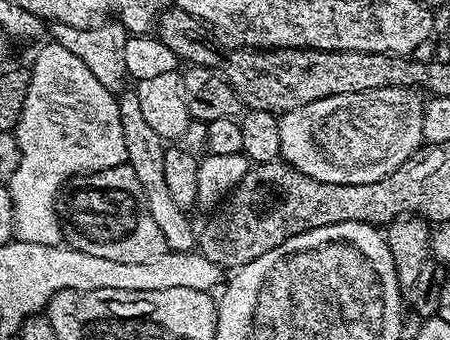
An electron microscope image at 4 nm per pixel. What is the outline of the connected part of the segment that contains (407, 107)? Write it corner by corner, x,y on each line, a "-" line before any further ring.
392,85
366,93
331,95
327,99
307,103
307,107
299,107
280,118
281,157
303,175
319,179
323,183
375,183
398,169
408,157
421,148
425,105
420,96
422,97
422,94
416,88

